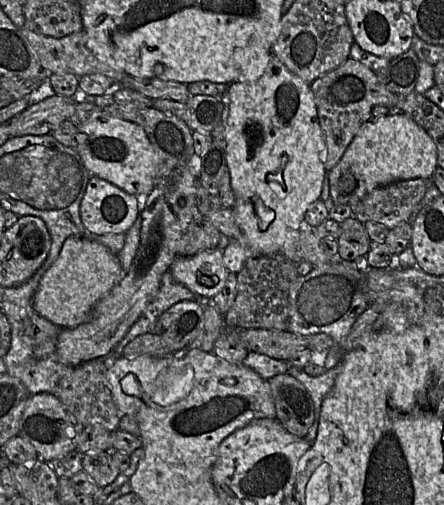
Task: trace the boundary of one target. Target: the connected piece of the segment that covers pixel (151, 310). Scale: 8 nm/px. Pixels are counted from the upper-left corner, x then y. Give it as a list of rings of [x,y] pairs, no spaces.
[[[170,269],[167,270],[162,276],[158,292],[120,343],[127,345],[139,335],[153,332],[156,322],[163,312],[180,301],[193,300],[197,302],[195,294],[186,286],[176,282]]]

